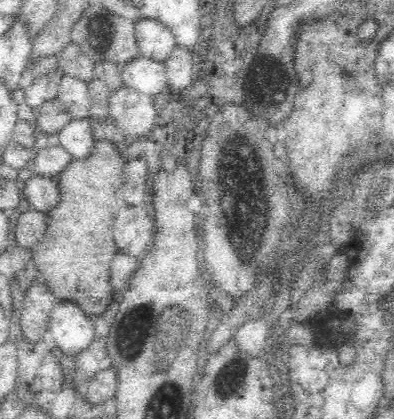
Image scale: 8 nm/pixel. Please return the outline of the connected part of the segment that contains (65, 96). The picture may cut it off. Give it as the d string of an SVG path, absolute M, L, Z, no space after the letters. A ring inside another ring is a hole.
M65 74L57 95L73 118L91 118L92 101L88 94L88 83Z

